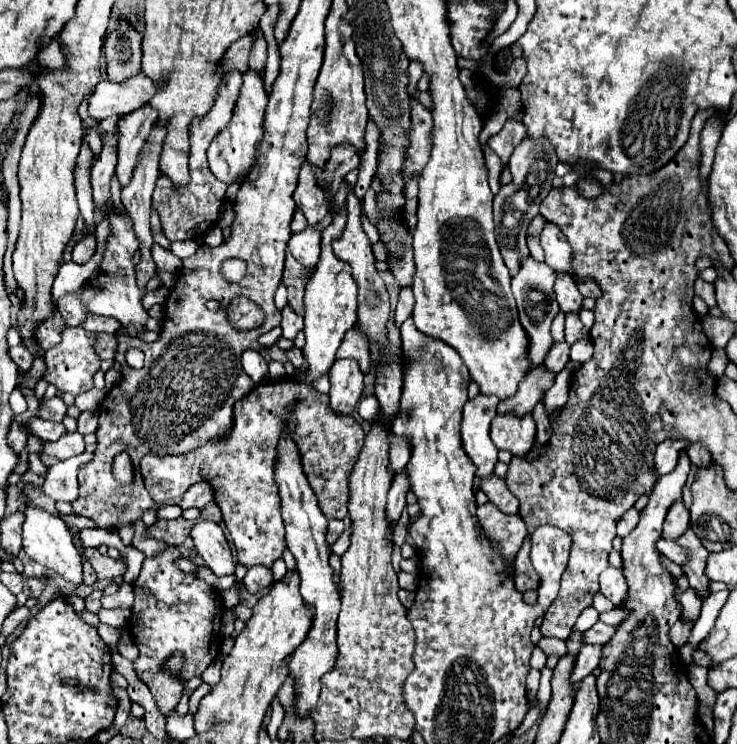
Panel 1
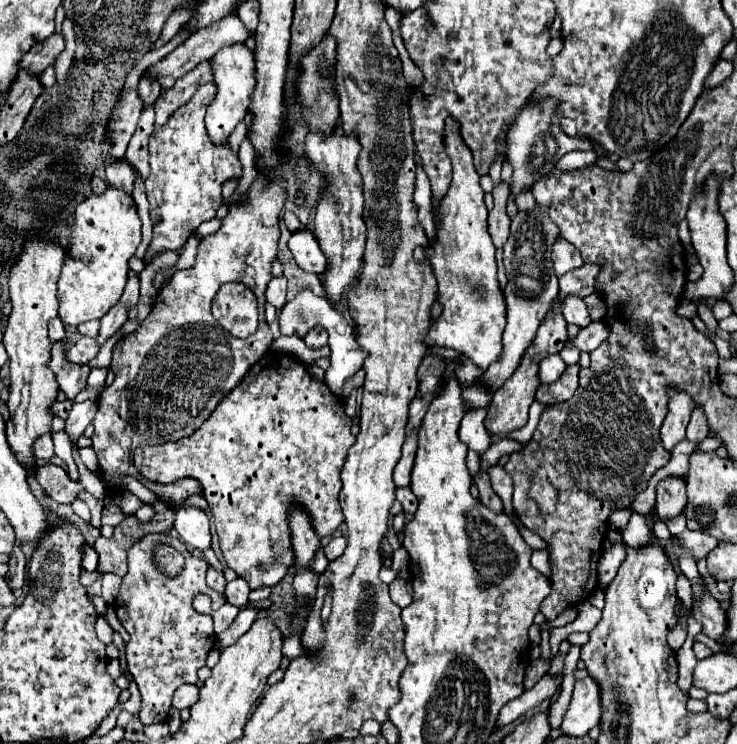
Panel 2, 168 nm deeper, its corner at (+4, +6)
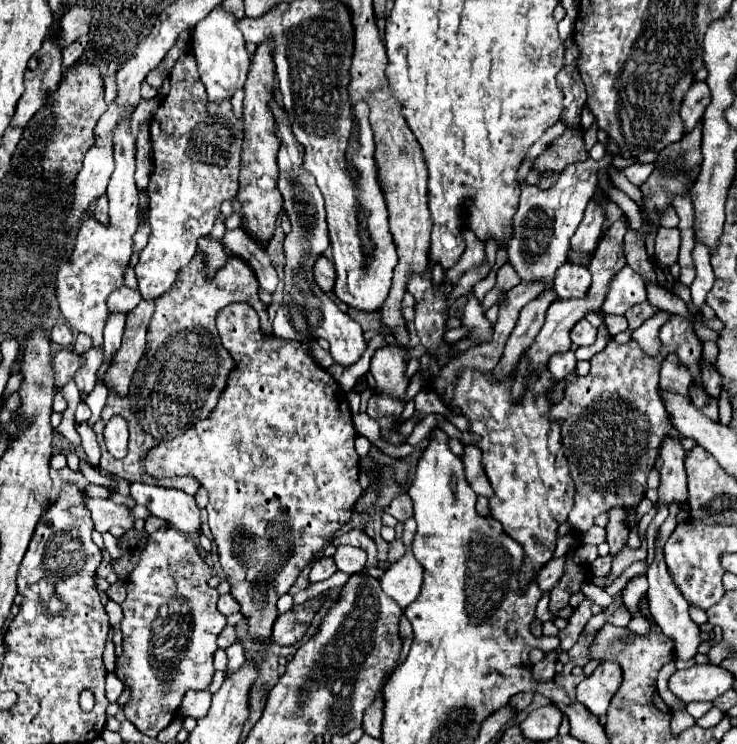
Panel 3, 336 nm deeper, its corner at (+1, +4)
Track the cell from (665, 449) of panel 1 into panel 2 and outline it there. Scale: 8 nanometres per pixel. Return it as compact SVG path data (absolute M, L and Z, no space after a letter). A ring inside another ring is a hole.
M670 389L670 401L668 401L668 415L664 419L664 425L660 429L660 437L666 451L672 451L672 447L686 439L686 427L690 421L690 413L694 409L694 401L690 395L682 393L680 389Z

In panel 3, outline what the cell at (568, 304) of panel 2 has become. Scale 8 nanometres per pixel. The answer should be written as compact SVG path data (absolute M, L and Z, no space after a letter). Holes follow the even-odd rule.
M587 319L577 321L575 327L571 329L571 341L575 345L593 345L595 339L597 339L597 329Z

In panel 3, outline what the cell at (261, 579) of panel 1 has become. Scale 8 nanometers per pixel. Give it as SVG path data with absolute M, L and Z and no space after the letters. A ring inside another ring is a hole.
M231 593L221 595L221 597L219 597L217 607L219 607L219 609L221 609L221 613L225 613L227 617L229 617L229 615L233 615L233 613L239 613L239 611L241 611L241 605L237 603L237 599L233 599L233 595L231 595Z

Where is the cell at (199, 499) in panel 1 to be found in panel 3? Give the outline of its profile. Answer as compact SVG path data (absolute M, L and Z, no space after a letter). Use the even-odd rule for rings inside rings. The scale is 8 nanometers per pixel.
M197 253L195 259L177 273L177 281L173 283L173 287L155 299L155 313L147 329L147 349L133 373L129 393L121 397L115 395L115 391L111 391L107 397L107 405L101 413L101 419L93 427L101 447L101 469L119 475L127 481L175 487L189 495L197 493L199 483L195 479L153 479L143 471L141 459L145 457L145 451L149 451L163 439L173 439L181 435L187 429L187 425L207 419L209 413L215 409L221 393L225 391L227 377L233 371L235 361L231 353L223 347L221 337L217 335L215 315L221 307L227 305L227 301L251 303L257 315L261 317L261 331L273 335L271 323L267 319L267 309L259 299L257 275L249 267L249 263L239 259L237 255L229 255L227 263L221 269L217 269L213 277L209 277L205 255ZM113 415L121 415L129 425L129 453L125 459L115 459L103 443L103 429Z

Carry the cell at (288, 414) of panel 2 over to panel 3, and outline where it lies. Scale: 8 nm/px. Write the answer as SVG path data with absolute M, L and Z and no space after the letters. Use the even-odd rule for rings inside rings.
M231 303L227 307L223 307L217 313L217 329L219 329L219 337L225 349L231 351L233 359L237 361L235 371L229 375L227 379L227 387L217 403L217 407L213 409L213 413L205 419L195 423L193 427L189 427L183 435L159 443L157 447L149 449L149 453L143 459L145 471L151 477L175 477L175 475L187 475L197 479L209 493L209 505L207 505L207 513L209 513L209 527L213 533L213 539L217 543L219 549L219 559L221 559L221 567L225 571L227 581L231 583L231 593L233 597L241 603L241 613L245 617L249 617L249 633L261 639L269 639L271 637L271 627L273 621L277 619L277 609L275 603L277 599L289 591L289 587L295 583L297 575L313 561L313 557L325 547L329 545L331 537L341 531L341 527L345 523L349 523L351 519L351 507L353 507L353 499L357 499L357 495L361 495L361 485L359 485L359 455L355 451L355 437L357 431L353 427L351 421L351 409L347 403L347 395L341 391L339 383L323 369L319 367L307 347L307 339L305 341L285 341L285 339L277 339L277 337L267 337L261 333L259 329L259 316L255 313L255 309L249 303Z

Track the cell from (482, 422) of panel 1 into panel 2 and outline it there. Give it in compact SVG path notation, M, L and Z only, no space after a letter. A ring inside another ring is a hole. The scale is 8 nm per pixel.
M534 205L530 211L518 211L516 217L512 217L510 225L510 237L504 245L504 267L508 285L504 289L506 305L508 305L508 325L504 329L502 337L502 357L494 365L486 369L482 375L486 387L490 391L496 391L520 365L520 359L524 351L530 347L530 343L536 337L538 325L544 321L554 297L558 295L558 277L554 273L554 265L550 259L552 245L560 237L558 227L550 221L546 209L542 205Z

